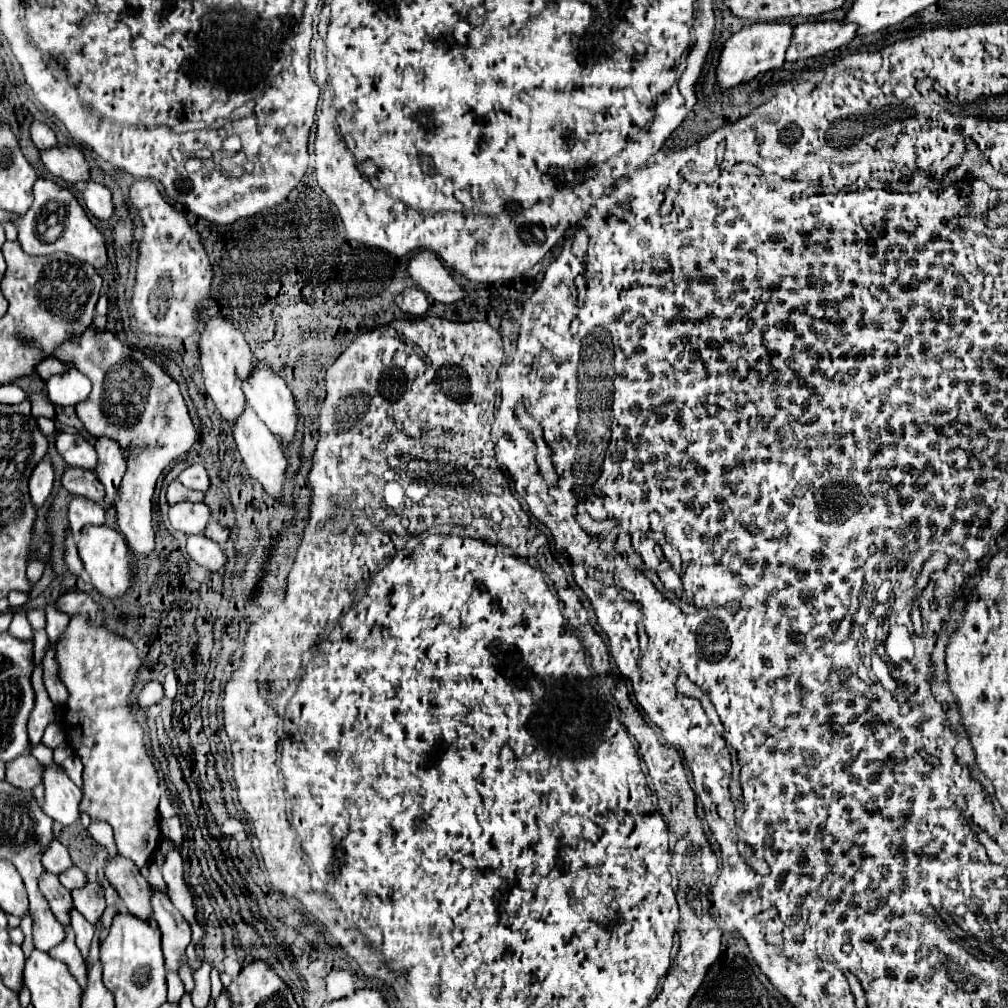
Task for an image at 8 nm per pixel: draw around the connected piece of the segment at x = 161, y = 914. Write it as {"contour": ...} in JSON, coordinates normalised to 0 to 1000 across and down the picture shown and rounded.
{"contour":[[[150,881],[150,899],[152,899],[152,911],[160,921],[162,927],[162,946],[164,946],[164,958],[170,964],[178,964],[182,952],[184,952],[184,940],[189,935],[189,919],[180,909],[178,903],[170,897],[168,889],[164,885],[158,885]]]}

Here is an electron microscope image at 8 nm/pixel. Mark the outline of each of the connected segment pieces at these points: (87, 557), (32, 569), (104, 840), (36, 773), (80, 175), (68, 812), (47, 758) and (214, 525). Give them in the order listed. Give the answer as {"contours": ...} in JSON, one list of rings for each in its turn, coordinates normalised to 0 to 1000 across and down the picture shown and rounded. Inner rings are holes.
{"contours":[[[[86,520],[78,530],[76,546],[78,546],[78,554],[82,558],[82,563],[88,569],[90,581],[96,583],[102,591],[118,593],[130,583],[130,571],[134,569],[132,552],[124,540],[124,534],[116,526],[106,524],[106,522]]],[[[36,556],[28,560],[26,570],[28,575],[32,579],[37,578],[38,575],[41,573],[43,566],[46,563],[46,560],[47,558],[45,556]]],[[[92,813],[88,817],[88,827],[102,839],[106,839],[106,845],[108,849],[114,849],[116,847],[116,839],[112,835],[112,823],[110,819],[104,815],[104,813]]],[[[21,748],[7,756],[5,774],[17,782],[31,784],[41,776],[41,758],[31,748]]],[[[53,145],[53,147],[39,149],[39,155],[41,155],[45,167],[51,173],[55,173],[57,177],[63,177],[70,183],[88,179],[88,165],[76,147]]],[[[45,760],[43,764],[43,780],[45,780],[45,794],[41,804],[57,813],[63,819],[72,817],[78,812],[78,794],[80,784],[70,776],[63,760]]],[[[39,736],[37,740],[33,740],[33,742],[31,742],[31,748],[33,748],[41,758],[53,758],[53,746],[51,746],[43,736]]],[[[207,516],[207,520],[205,520],[205,524],[203,524],[203,528],[201,528],[207,536],[211,536],[211,538],[215,538],[215,540],[221,540],[223,536],[225,536],[225,532],[227,532],[227,526],[223,524],[223,522],[219,522],[217,518],[213,518],[213,516]]]]}

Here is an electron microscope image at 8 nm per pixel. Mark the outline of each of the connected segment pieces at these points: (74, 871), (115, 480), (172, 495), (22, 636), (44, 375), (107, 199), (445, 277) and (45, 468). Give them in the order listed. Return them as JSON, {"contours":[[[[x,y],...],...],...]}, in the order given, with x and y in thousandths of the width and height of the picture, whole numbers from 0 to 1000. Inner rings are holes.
{"contours":[[[[70,859],[70,861],[66,861],[64,865],[59,867],[59,875],[61,875],[66,883],[72,883],[72,881],[78,881],[80,877],[84,877],[86,871],[84,871],[84,867],[82,867],[76,859]]],[[[96,435],[94,446],[96,446],[94,472],[104,482],[102,500],[106,506],[110,506],[112,494],[114,494],[118,480],[120,480],[120,472],[124,468],[124,454],[120,448],[120,442],[108,435]]],[[[170,478],[168,484],[166,484],[166,496],[168,500],[176,500],[180,496],[188,496],[188,498],[199,498],[201,496],[201,490],[195,488],[195,486],[188,486],[184,484],[180,478]]],[[[19,607],[13,611],[11,615],[11,621],[9,621],[9,629],[13,629],[13,633],[19,633],[19,635],[33,635],[33,625],[31,625],[31,619],[25,611],[25,607]]],[[[50,354],[45,356],[41,361],[39,361],[39,363],[37,363],[36,371],[44,378],[47,378],[49,374],[64,370],[71,365],[74,365],[74,363],[72,363],[70,360],[65,361],[54,354]]],[[[88,179],[82,187],[82,198],[84,198],[84,204],[86,208],[94,214],[94,216],[100,216],[100,218],[108,218],[110,212],[112,212],[112,200],[110,200],[110,190]]],[[[416,248],[406,256],[404,272],[414,286],[436,300],[453,300],[461,294],[461,288],[449,278],[447,268],[443,268],[426,248]]],[[[45,452],[33,466],[31,474],[29,474],[29,490],[35,502],[43,502],[43,498],[51,492],[51,484],[53,484],[53,462],[49,452]]]]}

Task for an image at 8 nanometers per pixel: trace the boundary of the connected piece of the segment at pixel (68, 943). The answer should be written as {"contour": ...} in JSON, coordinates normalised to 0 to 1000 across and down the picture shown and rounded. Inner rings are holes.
{"contour":[[[72,921],[64,923],[66,927],[61,937],[57,938],[49,943],[49,947],[53,951],[62,951],[66,956],[69,965],[75,970],[76,974],[84,982],[86,978],[87,964],[81,952],[80,945],[74,937],[74,926]]]}

